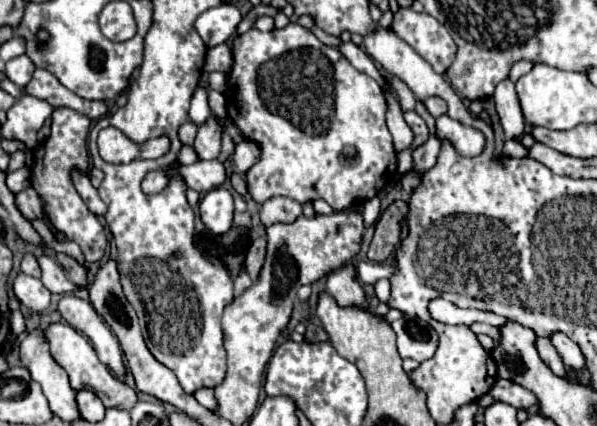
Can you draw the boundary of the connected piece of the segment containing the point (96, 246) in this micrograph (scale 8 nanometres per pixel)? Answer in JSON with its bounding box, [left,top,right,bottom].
[32,108,106,262]

